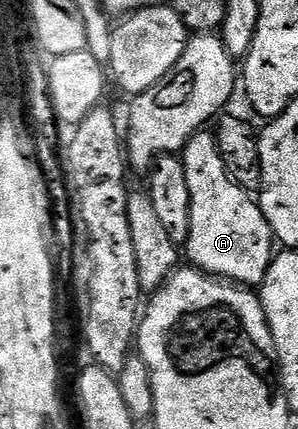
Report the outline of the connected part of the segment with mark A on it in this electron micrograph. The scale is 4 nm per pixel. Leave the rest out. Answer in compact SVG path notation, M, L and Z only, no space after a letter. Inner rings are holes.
M200 131L182 150L182 166L184 175L188 175L188 191L192 191L192 223L190 238L186 240L184 253L190 256L189 264L212 277L225 279L243 287L261 286L264 275L268 275L268 267L276 256L276 238L270 232L268 219L264 219L262 208L257 200L234 181L226 161L218 149L218 139L213 132Z

